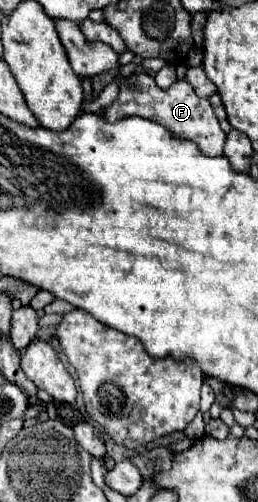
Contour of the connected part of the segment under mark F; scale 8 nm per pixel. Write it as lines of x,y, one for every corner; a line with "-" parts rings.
145,72
125,76
119,82
117,98
101,114
109,122
115,122
115,120
121,120
121,118
129,118
129,116
141,116
141,118
159,122
175,138
195,142
199,146
201,154
205,154
205,156
221,156
221,152
223,152
225,132
221,130
219,120
213,114
213,108
211,108
209,100
207,98
197,98
197,94
193,92
191,84
185,82
185,80
177,80
167,90
161,90
161,88
157,88
153,76
149,76

